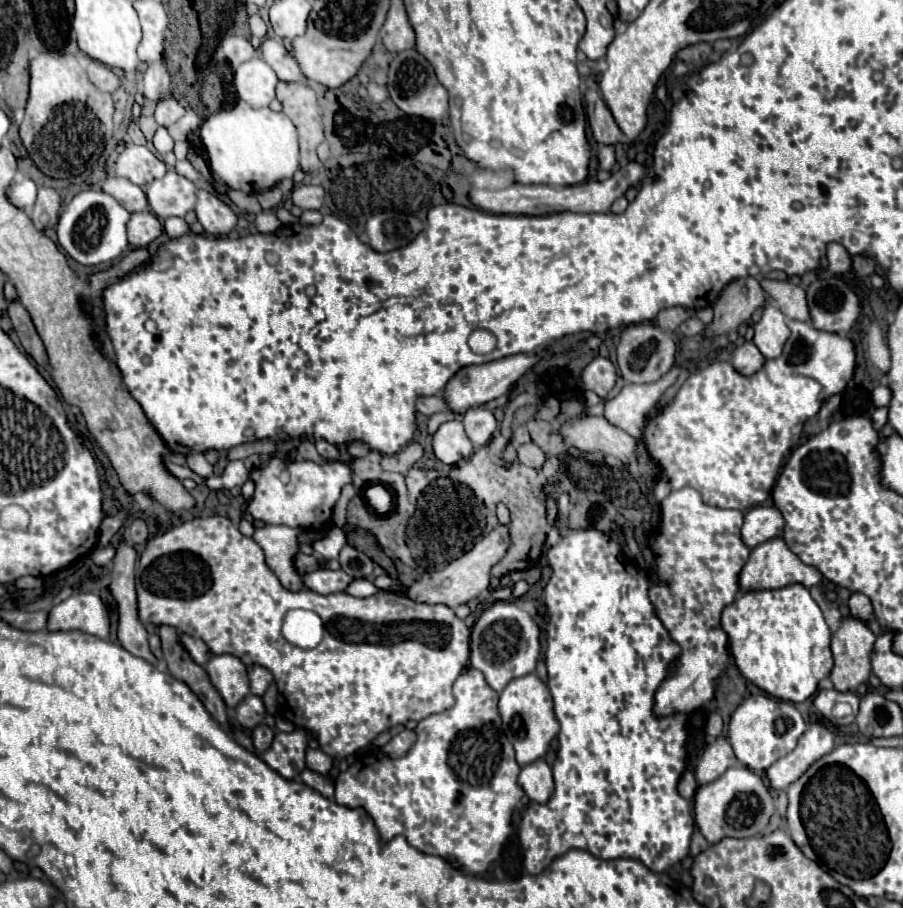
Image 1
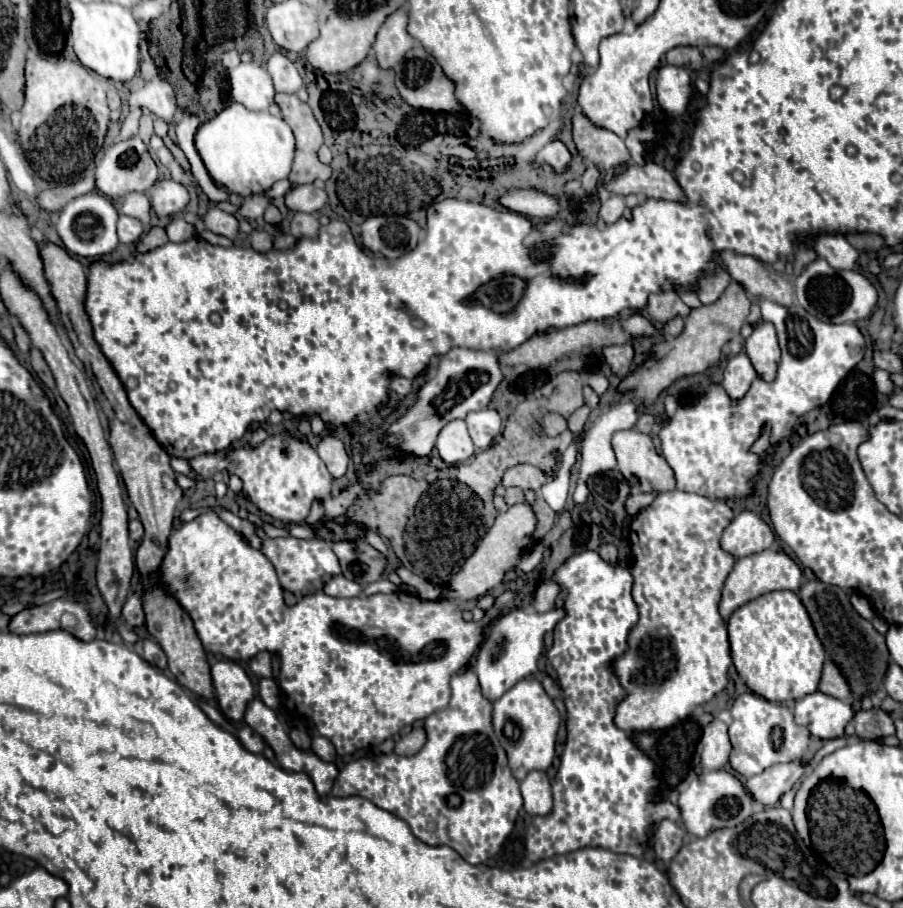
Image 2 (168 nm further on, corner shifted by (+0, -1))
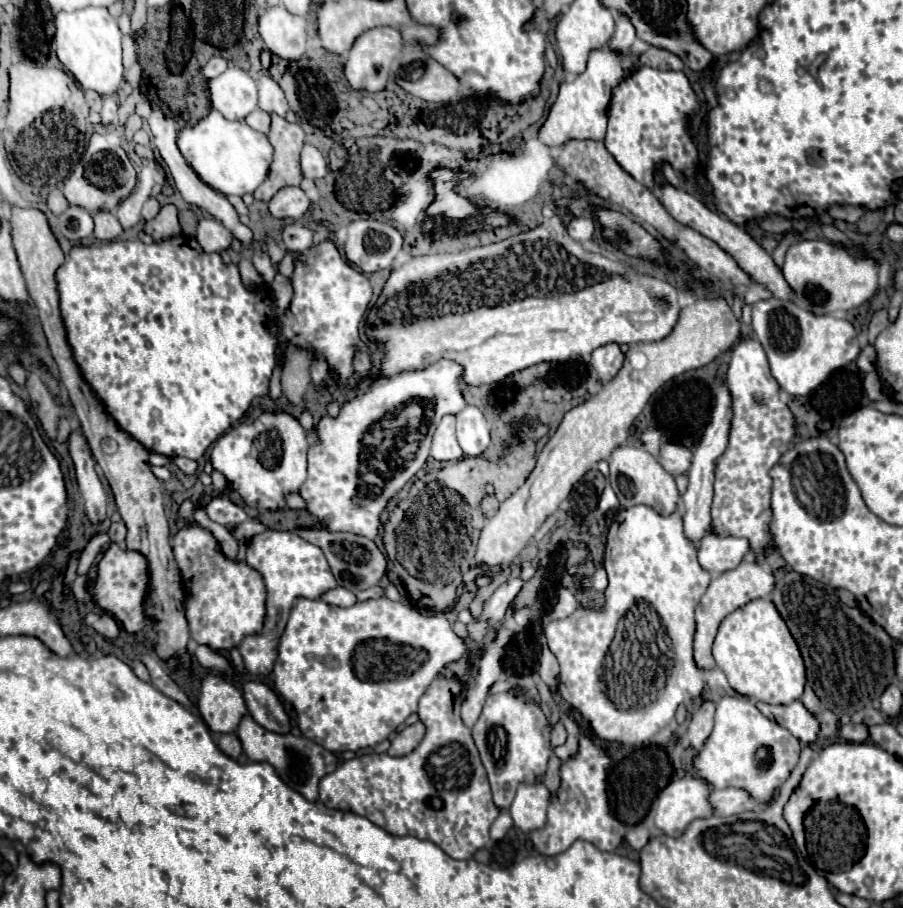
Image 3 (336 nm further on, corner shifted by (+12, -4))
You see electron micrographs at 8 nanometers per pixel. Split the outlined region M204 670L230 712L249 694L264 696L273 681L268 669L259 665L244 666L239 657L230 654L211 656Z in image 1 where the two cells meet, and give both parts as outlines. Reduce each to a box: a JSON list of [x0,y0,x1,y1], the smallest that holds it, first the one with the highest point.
[[204,654,251,712],[247,665,273,697]]

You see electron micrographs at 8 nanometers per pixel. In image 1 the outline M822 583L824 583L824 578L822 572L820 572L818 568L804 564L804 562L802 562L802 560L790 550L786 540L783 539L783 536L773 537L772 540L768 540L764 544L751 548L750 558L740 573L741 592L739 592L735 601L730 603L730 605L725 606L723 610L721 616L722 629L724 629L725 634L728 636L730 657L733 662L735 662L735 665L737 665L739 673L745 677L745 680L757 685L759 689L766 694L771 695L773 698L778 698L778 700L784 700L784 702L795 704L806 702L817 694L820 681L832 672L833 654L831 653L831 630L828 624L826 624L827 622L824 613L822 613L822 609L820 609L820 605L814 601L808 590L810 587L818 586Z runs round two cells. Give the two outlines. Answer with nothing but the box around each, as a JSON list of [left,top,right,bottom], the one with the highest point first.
[[740,537,824,592],[721,583,833,704]]

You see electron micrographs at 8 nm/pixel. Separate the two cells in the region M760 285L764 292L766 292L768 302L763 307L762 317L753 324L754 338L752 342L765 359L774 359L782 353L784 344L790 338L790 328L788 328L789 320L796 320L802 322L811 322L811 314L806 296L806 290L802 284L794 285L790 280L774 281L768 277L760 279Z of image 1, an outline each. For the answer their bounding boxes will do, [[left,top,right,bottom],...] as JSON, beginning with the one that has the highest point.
[[760,277,811,322],[752,300,790,359]]

